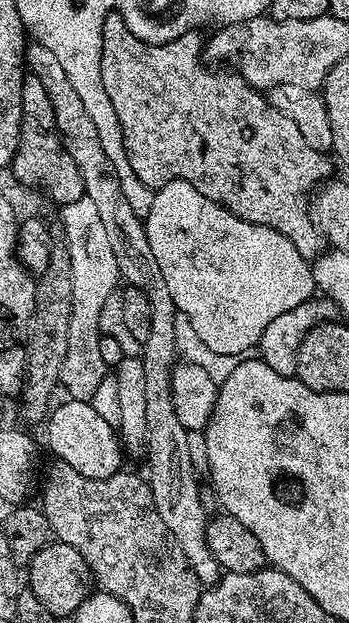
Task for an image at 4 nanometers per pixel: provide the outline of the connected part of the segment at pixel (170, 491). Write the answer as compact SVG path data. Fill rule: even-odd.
M32 43L24 50L24 64L27 72L38 75L46 95L50 95L56 132L59 133L60 141L66 147L70 159L74 159L74 167L78 167L82 175L84 195L92 199L98 207L121 278L131 288L142 291L146 299L150 299L150 335L146 335L142 343L146 367L146 435L143 444L143 448L148 449L146 480L154 495L154 507L158 507L158 515L162 515L162 523L166 523L170 535L174 535L178 547L182 547L194 575L198 575L205 586L211 587L220 580L222 570L218 559L214 559L206 543L210 513L204 510L204 501L200 498L200 481L196 478L192 445L188 442L190 431L182 427L182 422L178 420L172 398L172 367L178 359L176 304L174 299L170 299L170 290L166 287L166 279L162 279L162 270L154 260L154 251L150 251L150 239L146 239L141 214L136 213L127 202L126 195L122 195L121 174L102 149L98 127L94 127L86 107L82 107L82 99L78 99L78 91L74 91L62 63L58 63L58 58L48 48Z

